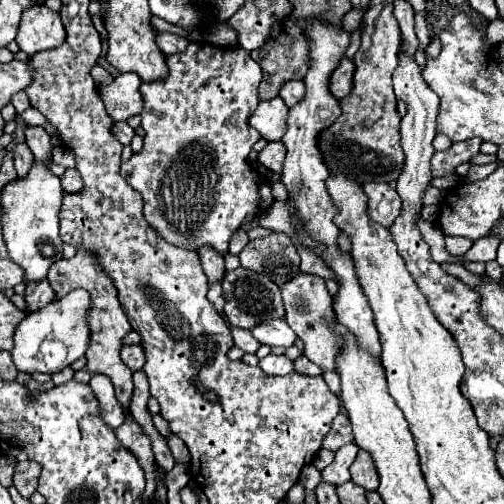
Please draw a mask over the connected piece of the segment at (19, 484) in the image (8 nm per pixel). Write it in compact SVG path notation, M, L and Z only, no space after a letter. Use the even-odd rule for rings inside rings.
M19 461L19 463L15 463L13 483L15 483L15 489L19 491L21 497L29 499L37 491L39 473L41 473L41 465L35 463L35 461Z

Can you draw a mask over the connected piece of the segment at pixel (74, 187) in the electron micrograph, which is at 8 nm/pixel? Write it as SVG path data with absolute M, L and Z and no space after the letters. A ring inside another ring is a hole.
M67 169L65 175L61 177L61 183L67 193L77 193L83 189L83 181L81 181L81 175L77 169Z

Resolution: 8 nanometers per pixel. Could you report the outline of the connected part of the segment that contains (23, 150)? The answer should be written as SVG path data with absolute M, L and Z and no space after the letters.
M17 143L13 147L13 157L15 157L15 169L17 169L17 175L27 175L29 173L29 167L33 165L33 153L31 149L25 145L25 143Z

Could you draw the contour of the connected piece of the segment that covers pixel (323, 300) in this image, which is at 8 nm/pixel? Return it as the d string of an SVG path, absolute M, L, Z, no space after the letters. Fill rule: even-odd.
M297 275L295 279L291 279L289 283L285 283L281 287L281 295L285 301L285 321L289 323L289 327L299 335L299 339L305 343L305 357L309 361L313 361L315 365L319 365L321 369L329 369L335 371L335 359L337 359L337 343L335 343L335 335L329 327L329 323L335 319L331 317L333 313L333 297L329 295L325 281L321 277L315 275Z

